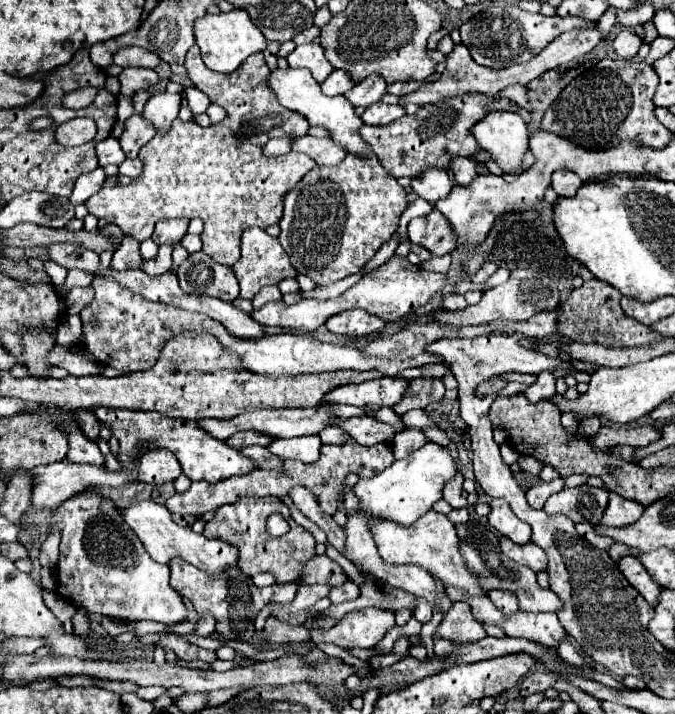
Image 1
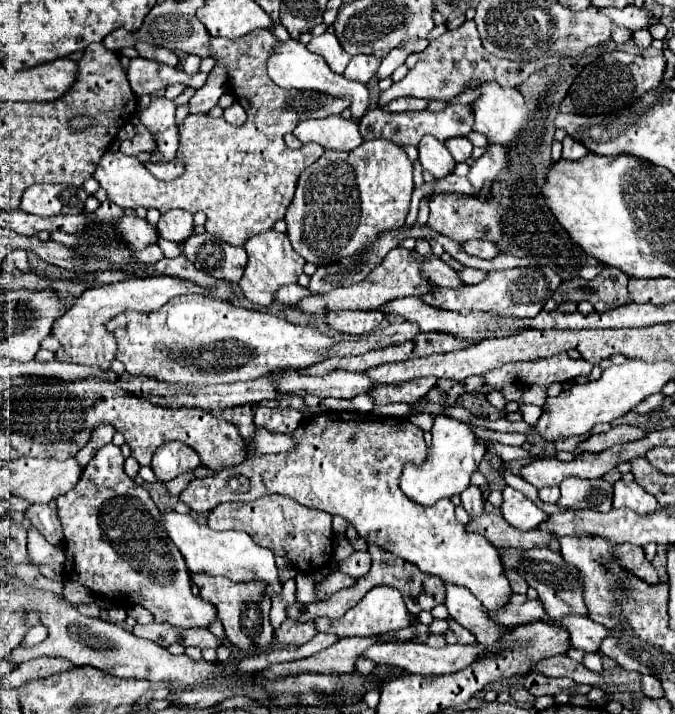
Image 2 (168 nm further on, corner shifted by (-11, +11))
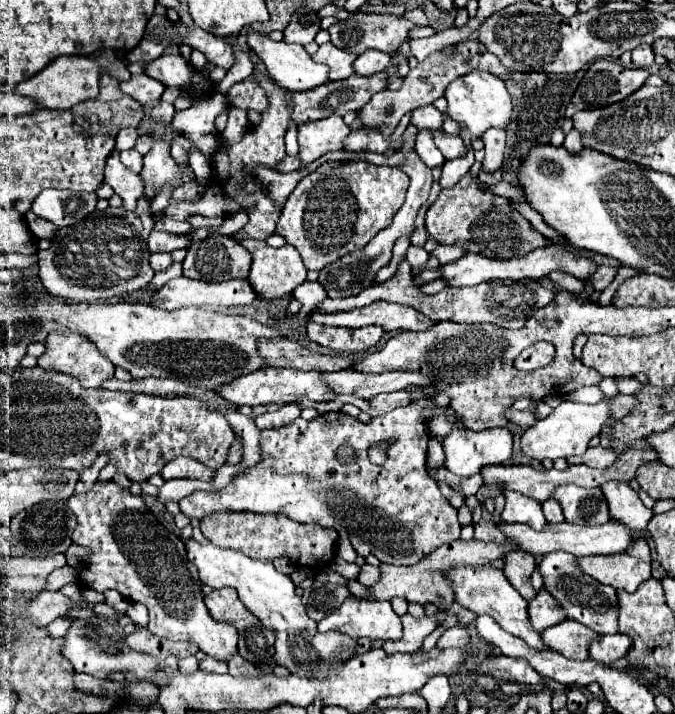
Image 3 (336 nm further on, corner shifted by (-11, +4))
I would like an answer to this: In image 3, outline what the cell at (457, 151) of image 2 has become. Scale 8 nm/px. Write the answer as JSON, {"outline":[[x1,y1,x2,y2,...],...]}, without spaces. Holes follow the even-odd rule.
{"outline":[[442,131,434,133,434,141,436,147,442,151,442,155,446,159,456,159,456,157,464,157,466,155,466,145,462,143,462,139,458,135,446,135]]}

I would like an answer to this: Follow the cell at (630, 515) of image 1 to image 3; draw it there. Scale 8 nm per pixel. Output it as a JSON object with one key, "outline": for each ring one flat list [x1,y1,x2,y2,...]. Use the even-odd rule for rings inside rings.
{"outline":[[610,481,604,483,600,489,606,495,612,519,626,523,630,529,638,529,638,531,646,529,654,513,640,501,638,493,628,483]]}

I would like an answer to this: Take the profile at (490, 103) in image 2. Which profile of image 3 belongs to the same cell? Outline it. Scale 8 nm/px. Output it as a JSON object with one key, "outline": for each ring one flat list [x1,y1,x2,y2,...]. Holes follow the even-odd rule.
{"outline":[[472,71,472,73,452,81,448,85,444,97,448,101,446,113,460,125,460,137,466,143,466,147,470,147,472,139,480,139,484,135,484,131,488,131,490,127,500,127,504,131,508,129,514,105,512,105,512,97,508,95,502,79,498,79,486,71]]}

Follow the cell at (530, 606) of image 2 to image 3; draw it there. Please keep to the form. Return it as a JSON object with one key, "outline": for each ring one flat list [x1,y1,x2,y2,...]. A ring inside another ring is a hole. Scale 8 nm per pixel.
{"outline":[[542,589,528,603,528,619,536,631,542,631,544,627,558,625,566,617,564,617,564,609,556,603,556,599,552,599,552,595,548,595,548,591]]}

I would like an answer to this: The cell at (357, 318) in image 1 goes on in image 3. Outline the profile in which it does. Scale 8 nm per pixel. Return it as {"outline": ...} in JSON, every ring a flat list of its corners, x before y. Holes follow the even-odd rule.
{"outline":[[308,321,308,339,330,347,338,353,358,353,364,351,372,345,376,345,384,333,382,327,370,325,362,329,344,329,344,327,328,327,328,325,318,325]]}

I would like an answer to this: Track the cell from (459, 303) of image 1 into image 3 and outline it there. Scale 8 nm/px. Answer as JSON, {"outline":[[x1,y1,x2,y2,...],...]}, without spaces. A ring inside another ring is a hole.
{"outline":[[410,245,408,255,406,255,406,261,410,263,412,273,418,277,418,275,426,269,426,263,428,263,428,253,426,253,424,249,420,249,420,247,412,247,412,245]]}

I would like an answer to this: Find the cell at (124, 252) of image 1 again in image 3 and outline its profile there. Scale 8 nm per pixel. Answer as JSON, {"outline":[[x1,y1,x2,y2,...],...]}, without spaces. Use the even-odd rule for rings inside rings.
{"outline":[[154,253,150,257,150,265,154,271,164,271,166,267,172,265,172,257,170,257,170,253]]}

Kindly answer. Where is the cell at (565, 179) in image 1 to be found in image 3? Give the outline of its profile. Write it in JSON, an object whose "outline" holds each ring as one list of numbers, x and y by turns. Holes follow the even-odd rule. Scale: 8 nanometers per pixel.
{"outline":[[572,129,566,139,564,139,564,149,568,153,580,153,582,151,582,143,580,143,580,133,576,129]]}

